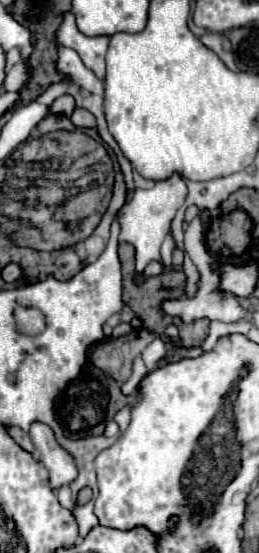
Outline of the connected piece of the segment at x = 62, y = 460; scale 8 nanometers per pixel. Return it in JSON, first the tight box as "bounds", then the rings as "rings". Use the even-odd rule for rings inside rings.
{"bounds":[29,421,77,489],"rings":[[[35,421],[29,429],[29,435],[35,443],[37,459],[49,469],[51,487],[59,489],[61,485],[71,483],[77,477],[77,467],[75,467],[73,457],[69,457],[69,451],[57,445],[53,429],[49,429],[49,425],[45,423]]]}

